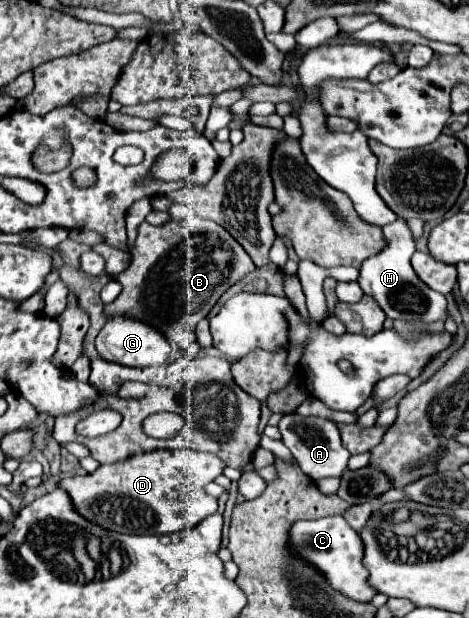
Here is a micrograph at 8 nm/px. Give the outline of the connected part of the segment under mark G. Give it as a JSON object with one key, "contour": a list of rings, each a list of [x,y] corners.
{"contour":[[[125,316],[111,318],[97,334],[95,346],[97,346],[97,352],[103,360],[115,362],[121,366],[131,366],[131,368],[161,366],[169,360],[169,354],[171,354],[171,348],[161,332],[157,332],[155,328],[151,328],[143,322],[137,322],[137,320],[131,322],[131,318],[125,318]]]}

